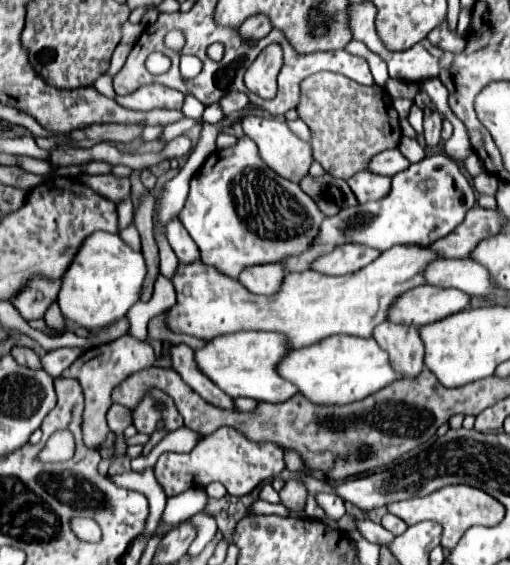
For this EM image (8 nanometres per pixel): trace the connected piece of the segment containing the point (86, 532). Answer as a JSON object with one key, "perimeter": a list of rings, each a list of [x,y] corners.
{"perimeter":[[[74,518],[72,530],[80,540],[86,540],[86,542],[98,542],[100,540],[100,528],[90,518]]]}

